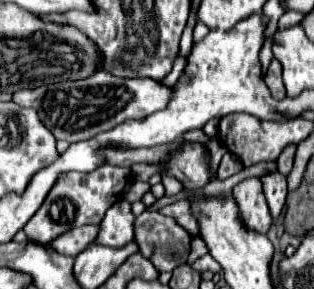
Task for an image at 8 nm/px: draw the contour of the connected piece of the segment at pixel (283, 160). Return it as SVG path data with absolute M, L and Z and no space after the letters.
M288 144L286 146L286 152L282 152L278 156L278 170L282 174L288 174L292 170L292 162L294 162L294 154L296 154L296 146L294 144Z

